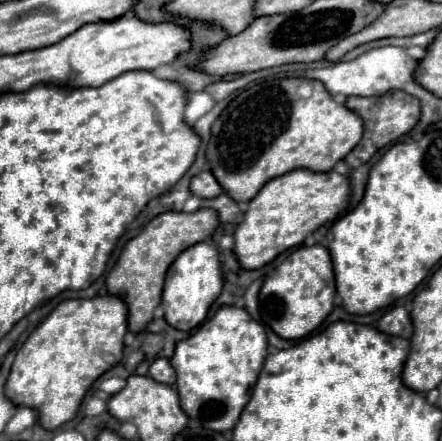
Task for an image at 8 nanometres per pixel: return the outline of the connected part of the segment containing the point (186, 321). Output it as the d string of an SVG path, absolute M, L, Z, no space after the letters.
M198 242L190 246L174 260L174 264L168 268L166 274L166 284L162 294L162 308L166 312L164 314L166 322L182 332L194 330L206 320L210 306L222 292L222 286L224 286L224 278L222 278L218 250L210 242Z

